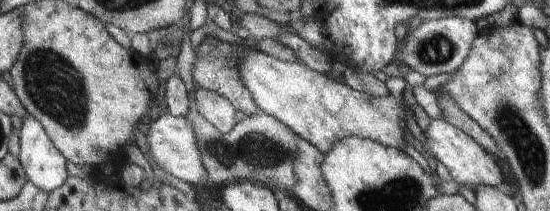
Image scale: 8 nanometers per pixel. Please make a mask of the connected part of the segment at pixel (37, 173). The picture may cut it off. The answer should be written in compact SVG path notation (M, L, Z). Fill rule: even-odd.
M31 114L22 118L19 162L38 189L49 194L58 189L68 177L67 159L55 148L43 125Z

